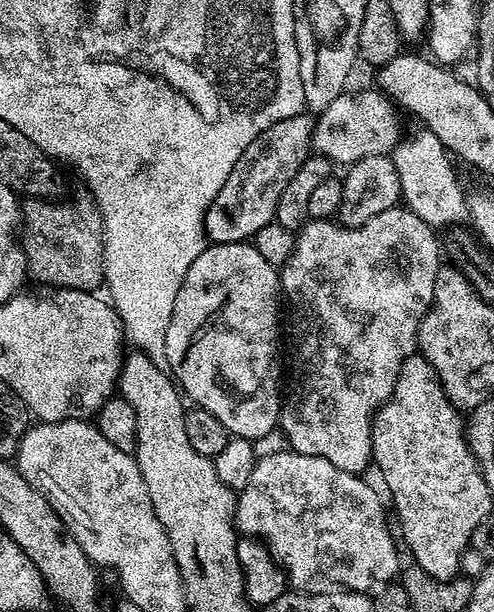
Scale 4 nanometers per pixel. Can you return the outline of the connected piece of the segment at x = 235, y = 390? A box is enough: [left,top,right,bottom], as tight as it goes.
[165,241,284,440]

